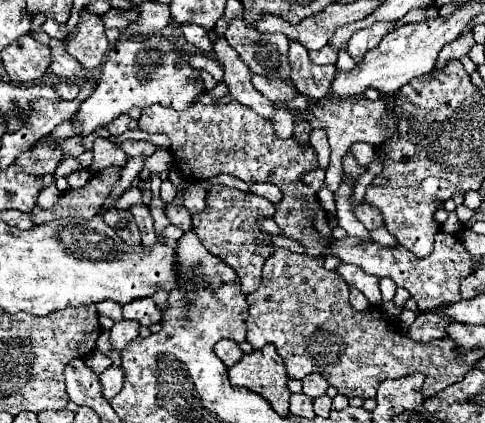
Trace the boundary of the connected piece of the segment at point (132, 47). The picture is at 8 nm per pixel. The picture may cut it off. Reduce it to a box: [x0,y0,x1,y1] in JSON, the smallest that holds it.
[72,31,204,135]

